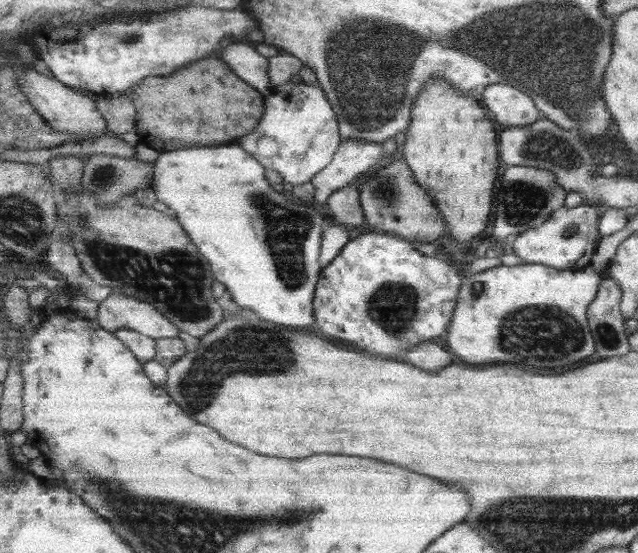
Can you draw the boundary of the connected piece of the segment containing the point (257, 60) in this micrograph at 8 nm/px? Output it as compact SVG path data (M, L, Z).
M246 41L234 42L221 48L217 55L264 96L272 95L275 91L269 76L269 57L260 55L256 48L247 45Z

